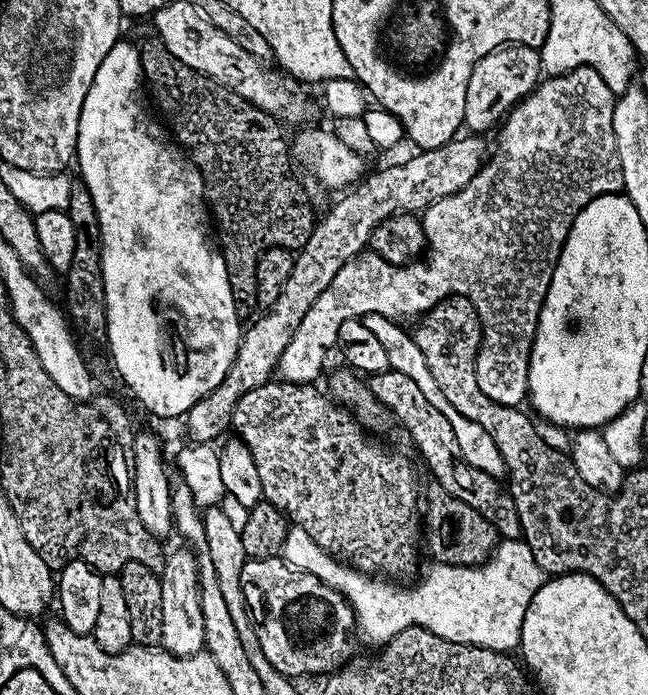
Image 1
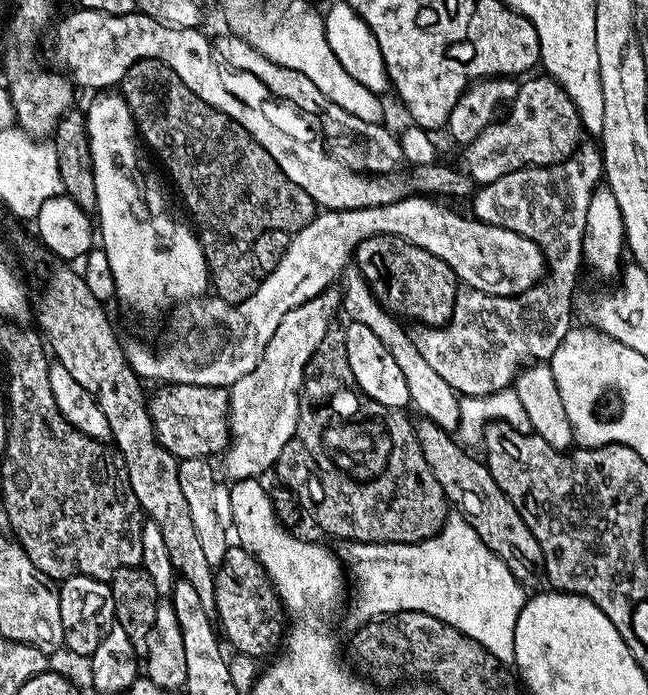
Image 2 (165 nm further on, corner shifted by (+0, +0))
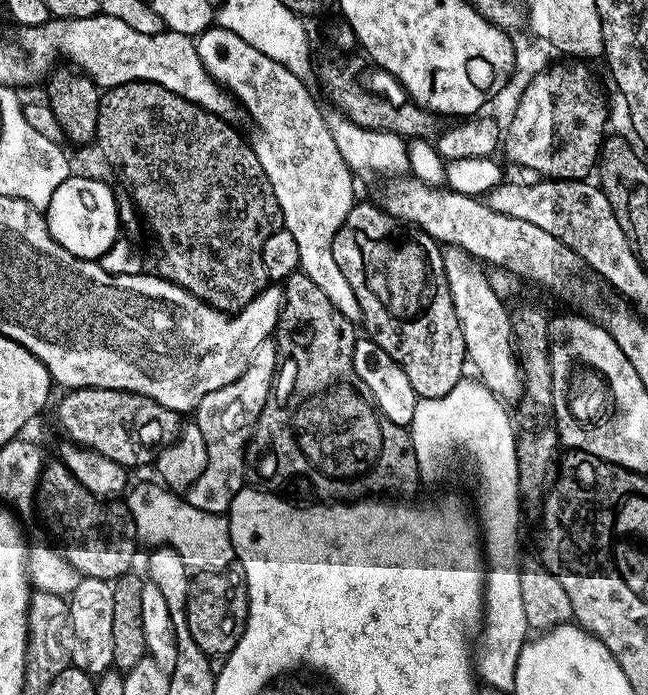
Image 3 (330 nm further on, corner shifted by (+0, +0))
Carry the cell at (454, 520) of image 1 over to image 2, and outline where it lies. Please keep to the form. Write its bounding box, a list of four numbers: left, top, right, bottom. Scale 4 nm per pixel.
[312,410,450,544]

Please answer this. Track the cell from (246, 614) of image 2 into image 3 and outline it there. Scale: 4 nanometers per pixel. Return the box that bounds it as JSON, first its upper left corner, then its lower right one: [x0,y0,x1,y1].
[188,572,248,658]

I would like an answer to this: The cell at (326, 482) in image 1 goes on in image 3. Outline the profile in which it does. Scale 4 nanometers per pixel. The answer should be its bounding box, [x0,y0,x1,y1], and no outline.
[56,388,182,470]

